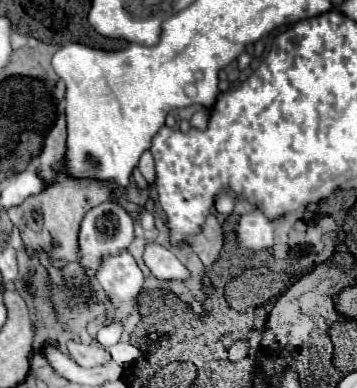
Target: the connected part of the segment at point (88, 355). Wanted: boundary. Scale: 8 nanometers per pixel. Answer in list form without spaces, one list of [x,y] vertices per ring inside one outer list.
[[[76,341],[68,343],[68,349],[74,357],[74,361],[80,367],[98,367],[98,365],[106,365],[110,359],[110,353],[106,349],[100,349],[96,345],[82,345]]]

